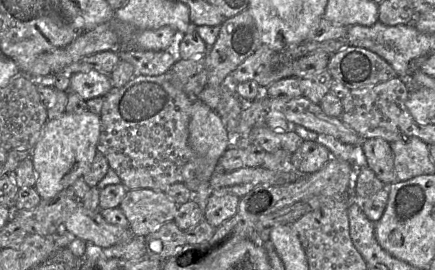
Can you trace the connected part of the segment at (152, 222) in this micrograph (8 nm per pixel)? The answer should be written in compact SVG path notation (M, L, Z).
M153 189L128 190L119 206L129 222L130 231L138 237L146 237L162 225L173 222L178 207L166 192Z

